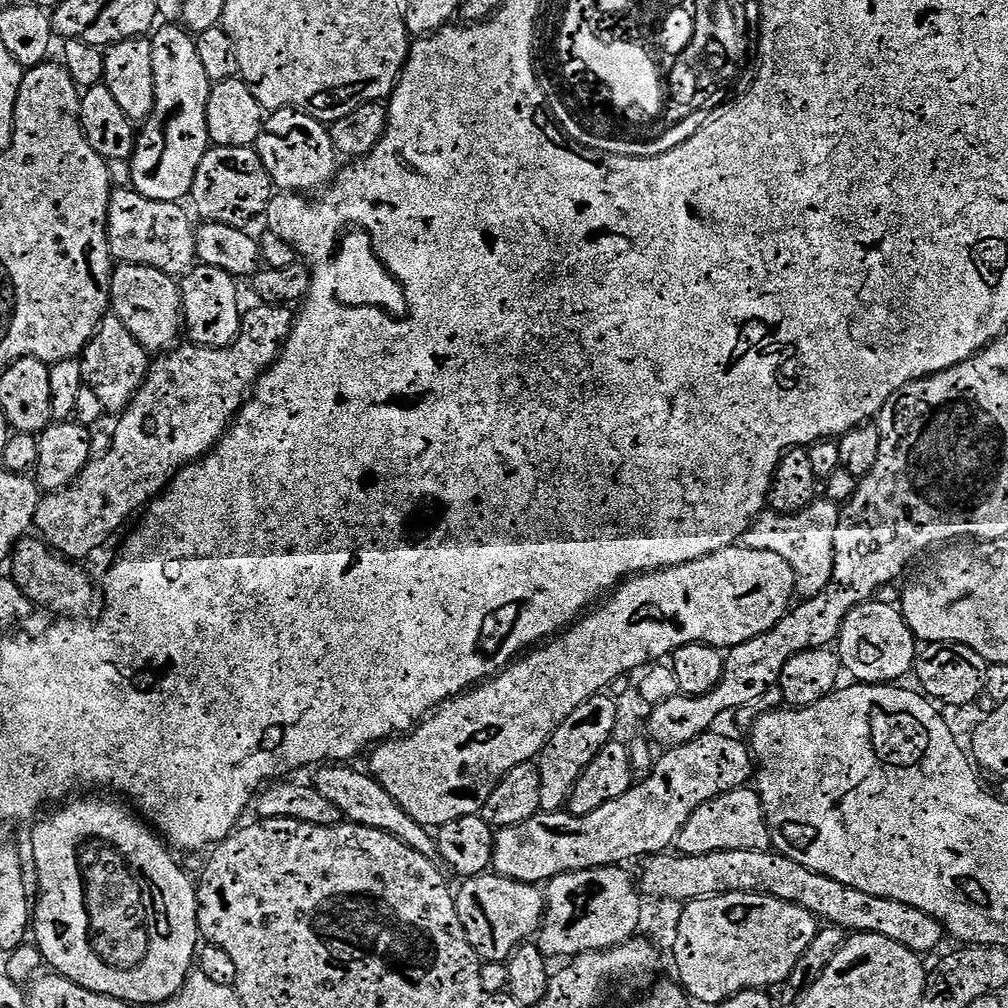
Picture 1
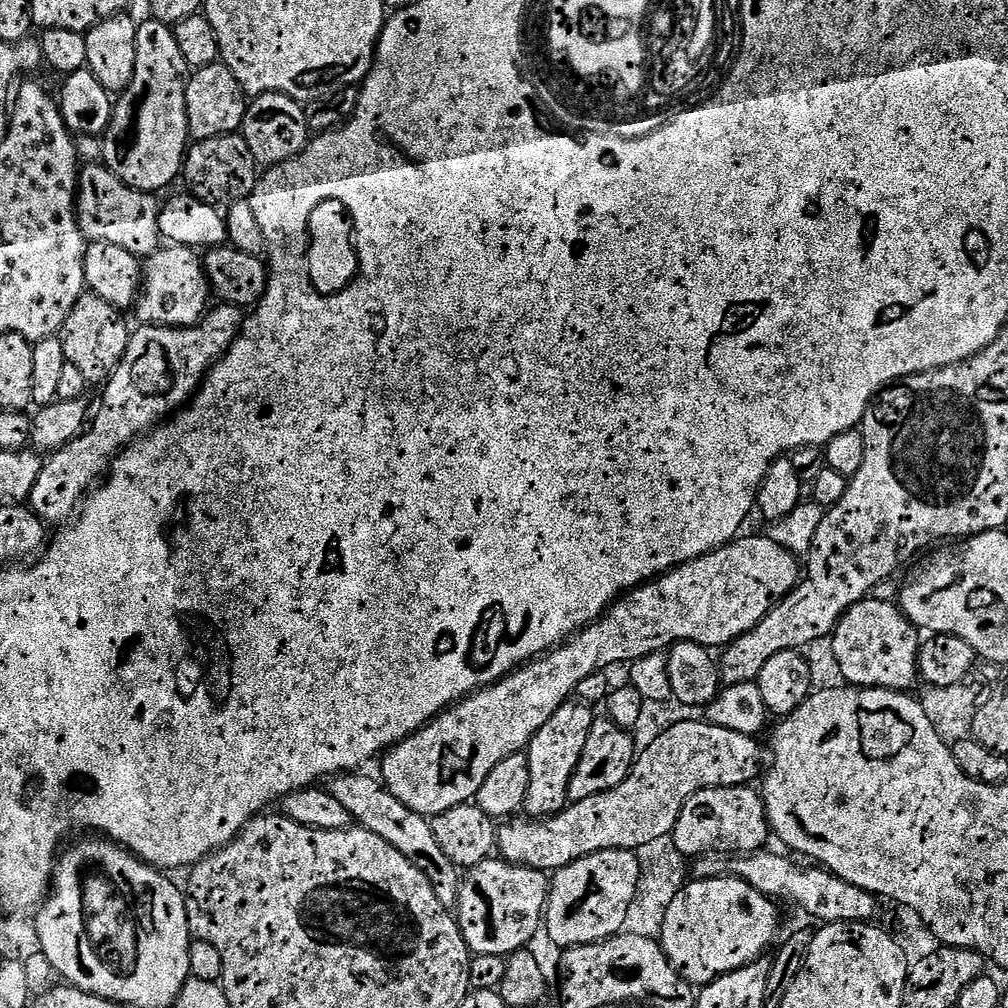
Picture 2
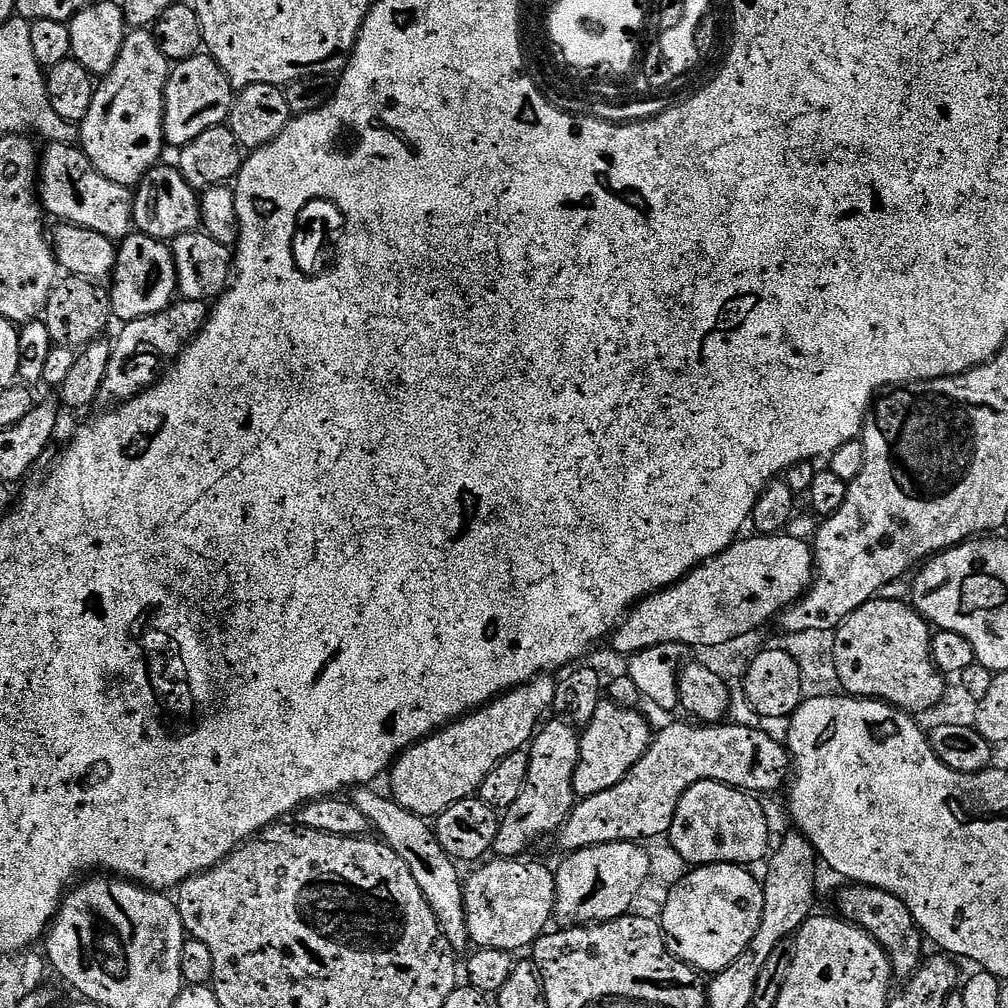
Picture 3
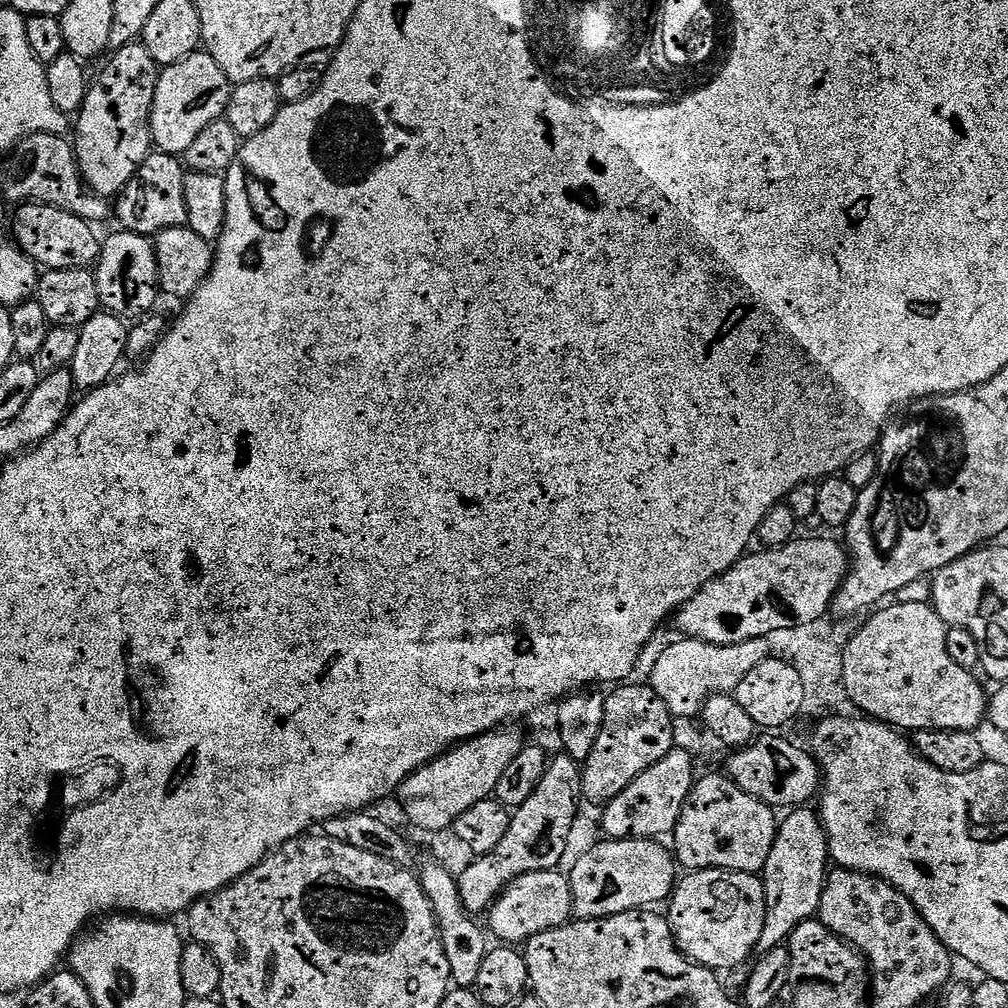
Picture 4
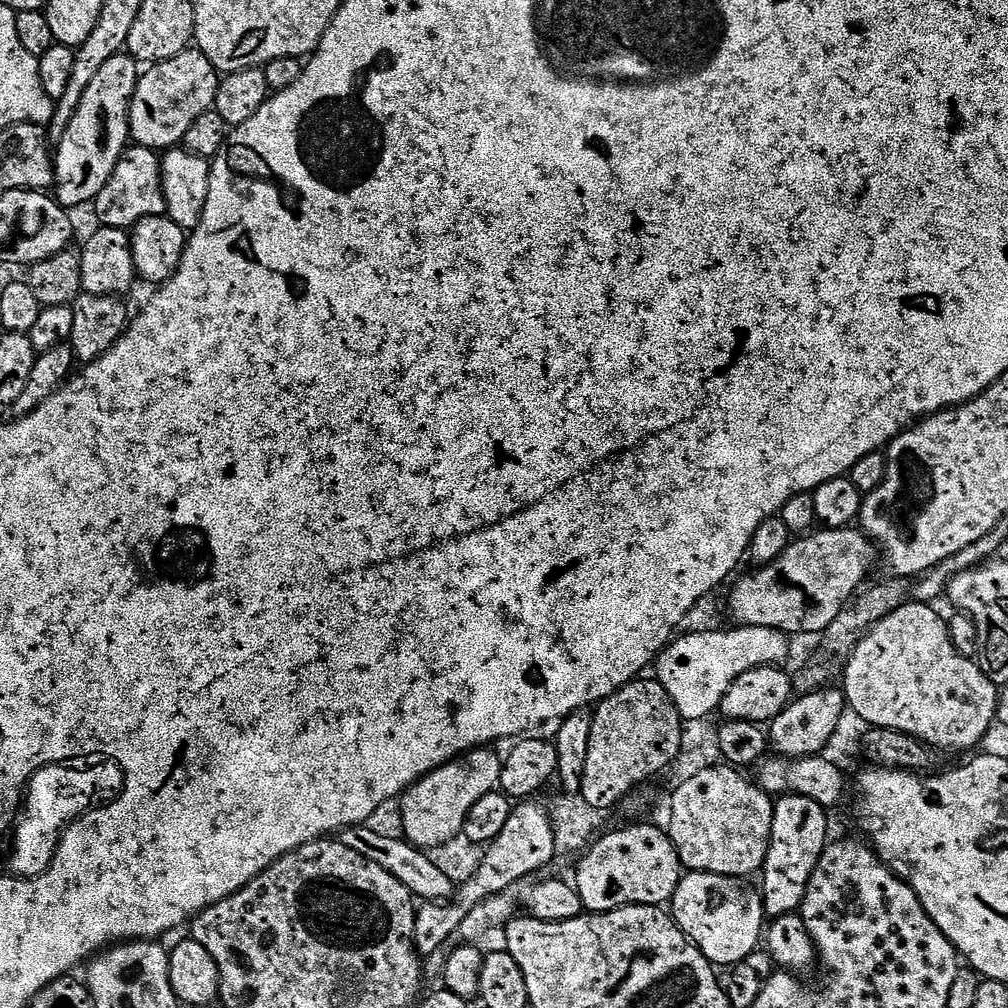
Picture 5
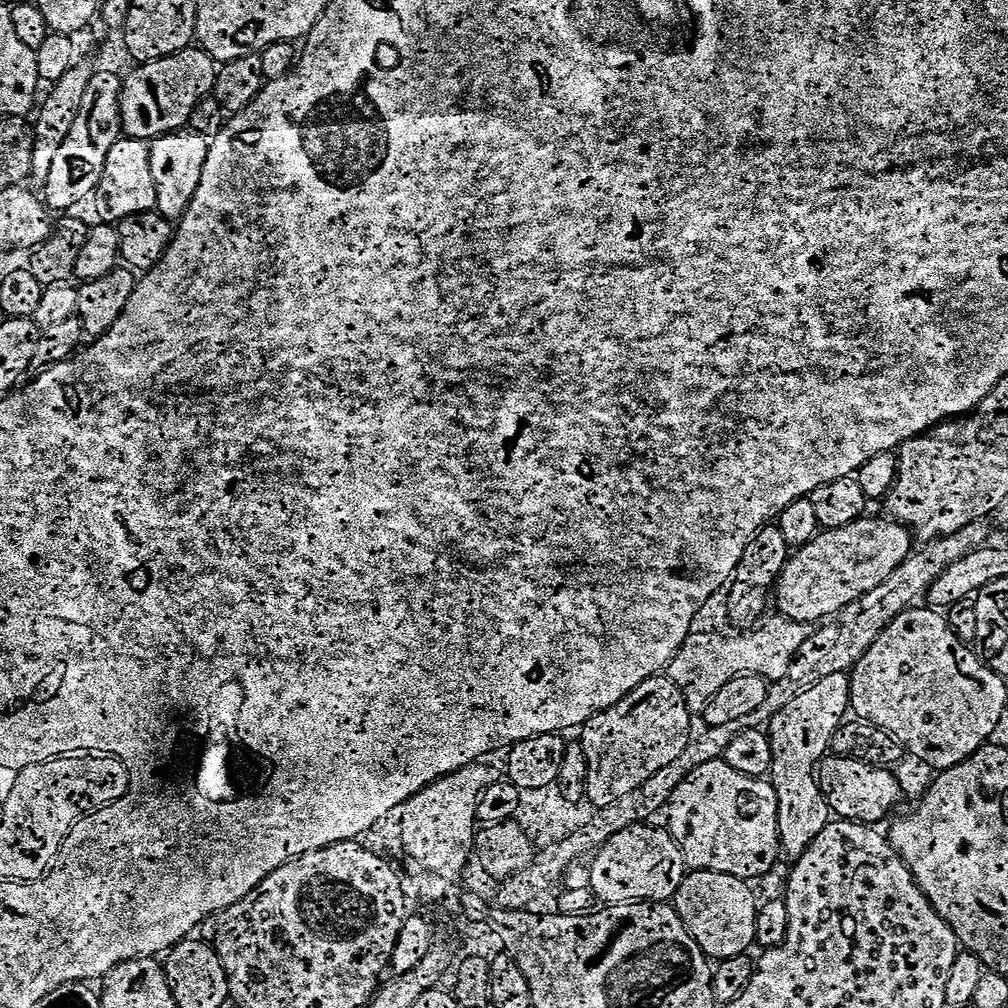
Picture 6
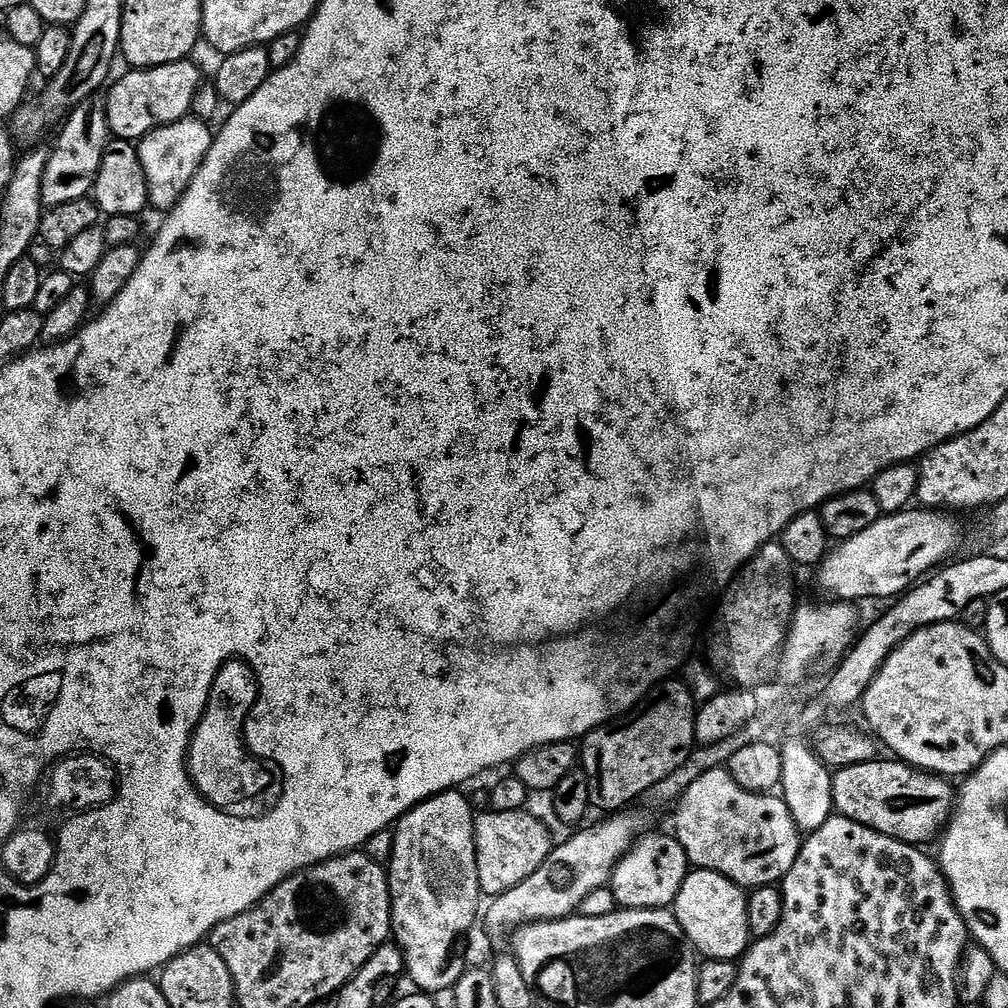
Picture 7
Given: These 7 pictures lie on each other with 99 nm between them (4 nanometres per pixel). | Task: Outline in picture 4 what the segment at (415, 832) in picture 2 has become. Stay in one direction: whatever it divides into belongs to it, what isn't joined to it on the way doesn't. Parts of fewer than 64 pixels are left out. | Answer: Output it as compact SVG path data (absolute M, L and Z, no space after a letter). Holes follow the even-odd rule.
M428 856L420 865L415 865L414 871L420 881L422 890L428 895L428 901L432 903L432 909L436 915L442 950L446 954L446 962L450 964L451 983L457 988L472 988L479 979L486 955L486 945L484 946L485 929L483 927L480 929L472 921L475 919L469 914L460 898L456 876L446 865L439 864L434 857Z

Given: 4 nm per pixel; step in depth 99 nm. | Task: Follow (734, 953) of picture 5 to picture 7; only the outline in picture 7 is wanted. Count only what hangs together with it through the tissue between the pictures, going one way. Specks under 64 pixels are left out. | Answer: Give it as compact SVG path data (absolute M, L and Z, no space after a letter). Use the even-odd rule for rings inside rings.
M705 868L689 871L677 892L674 911L688 944L701 957L709 956L712 962L736 962L748 951L748 892L730 878Z

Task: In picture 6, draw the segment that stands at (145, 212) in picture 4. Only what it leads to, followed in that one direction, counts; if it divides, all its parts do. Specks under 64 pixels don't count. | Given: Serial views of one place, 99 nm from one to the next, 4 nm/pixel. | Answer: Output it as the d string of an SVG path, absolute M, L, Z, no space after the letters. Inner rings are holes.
M121 138L114 142L106 158L100 185L94 193L96 212L103 223L116 226L131 215L150 212L156 206L154 173L150 170L150 144L147 140Z

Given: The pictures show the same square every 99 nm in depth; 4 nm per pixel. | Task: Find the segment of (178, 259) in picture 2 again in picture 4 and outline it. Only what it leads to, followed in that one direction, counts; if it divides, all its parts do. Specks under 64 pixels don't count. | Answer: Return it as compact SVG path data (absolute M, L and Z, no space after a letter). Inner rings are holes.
M115 231L108 238L106 236L101 243L100 257L94 266L99 300L105 311L111 312L124 320L138 320L153 311L152 306L155 304L156 298L160 296L157 258L153 241L149 237L139 235L136 232Z

